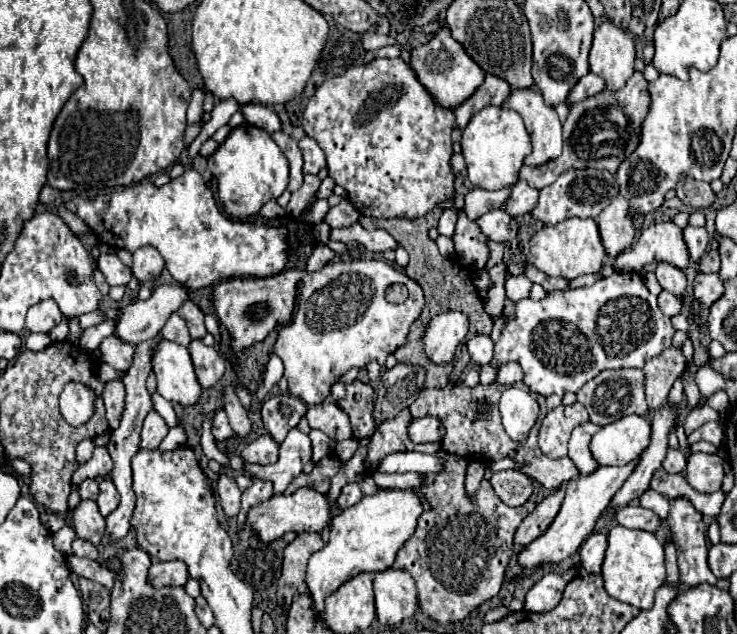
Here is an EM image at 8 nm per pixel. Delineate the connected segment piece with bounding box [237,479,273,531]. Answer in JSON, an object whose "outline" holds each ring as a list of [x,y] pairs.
{"outline":[[[255,479],[253,485],[243,493],[243,501],[241,501],[241,511],[237,515],[237,523],[241,529],[249,531],[247,523],[245,523],[245,517],[247,517],[247,511],[251,505],[257,505],[259,501],[265,501],[273,495],[273,483],[271,481],[263,481],[263,479]]]}

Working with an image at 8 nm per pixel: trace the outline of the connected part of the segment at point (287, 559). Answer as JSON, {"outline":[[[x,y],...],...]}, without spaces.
{"outline":[[[299,533],[297,539],[285,547],[281,579],[277,583],[277,603],[283,611],[289,609],[295,595],[311,595],[305,583],[305,569],[309,557],[323,547],[325,543],[319,533]]]}

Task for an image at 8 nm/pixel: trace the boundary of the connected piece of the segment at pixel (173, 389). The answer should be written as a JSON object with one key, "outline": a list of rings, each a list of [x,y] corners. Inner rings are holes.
{"outline":[[[161,341],[153,355],[153,371],[157,377],[157,391],[167,401],[183,407],[201,401],[203,387],[197,383],[187,347],[173,341]]]}

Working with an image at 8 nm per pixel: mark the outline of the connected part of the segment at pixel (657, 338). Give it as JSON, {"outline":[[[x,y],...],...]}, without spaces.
{"outline":[[[613,273],[611,277],[595,281],[591,287],[551,291],[541,301],[533,301],[529,297],[521,301],[505,299],[503,317],[505,327],[501,331],[501,339],[495,343],[495,355],[491,365],[495,369],[501,369],[509,361],[519,363],[525,373],[523,383],[529,385],[533,393],[545,397],[551,393],[557,393],[559,397],[563,397],[565,393],[577,393],[589,379],[593,379],[605,369],[641,369],[647,359],[659,355],[665,347],[669,347],[675,335],[671,319],[661,313],[661,309],[657,307],[657,297],[647,291],[643,277],[639,273]]]}

